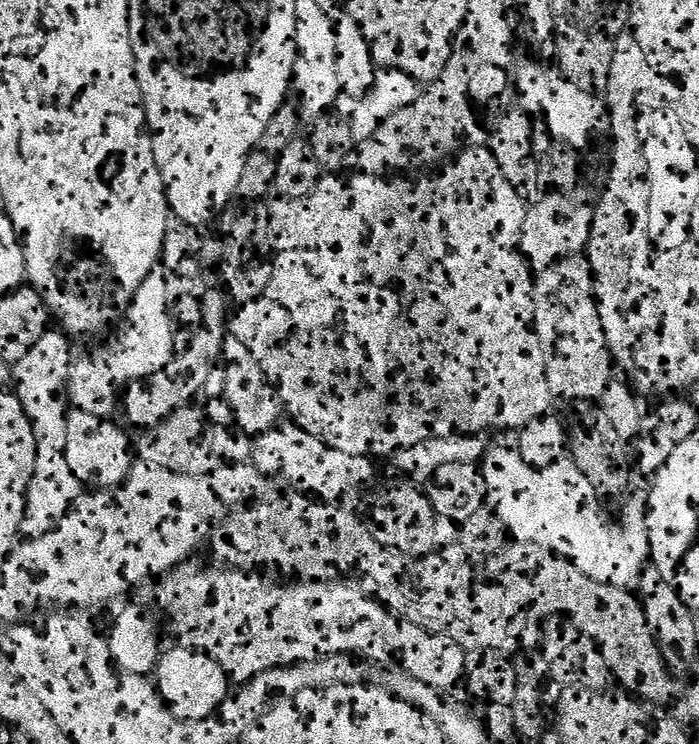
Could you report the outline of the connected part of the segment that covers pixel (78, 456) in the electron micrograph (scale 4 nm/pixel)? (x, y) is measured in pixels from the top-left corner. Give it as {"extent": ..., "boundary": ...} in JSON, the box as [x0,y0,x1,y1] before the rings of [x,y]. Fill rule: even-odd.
{"extent":[66,410,134,490],"boundary":[[[79,410],[66,415],[66,462],[74,470],[74,478],[92,490],[120,487],[134,463],[133,445],[128,445],[127,436],[108,420]]]}

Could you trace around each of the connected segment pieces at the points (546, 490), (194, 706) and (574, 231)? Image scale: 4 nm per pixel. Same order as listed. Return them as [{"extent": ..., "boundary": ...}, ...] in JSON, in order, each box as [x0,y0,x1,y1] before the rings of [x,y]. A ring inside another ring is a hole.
[{"extent":[482,447,650,589],"boundary":[[[489,447],[482,461],[484,485],[488,491],[487,503],[506,522],[509,537],[522,544],[537,544],[549,548],[557,556],[564,556],[586,578],[594,578],[594,582],[602,582],[610,586],[639,589],[640,576],[650,564],[650,549],[648,547],[648,518],[646,504],[643,499],[632,500],[624,508],[624,517],[620,524],[611,524],[600,509],[601,497],[597,496],[590,482],[586,482],[586,474],[578,470],[578,466],[567,459],[559,460],[549,468],[535,468],[520,457],[519,451],[512,448]]]},{"extent":[154,646,230,720],"boundary":[[[172,646],[161,655],[154,669],[156,691],[163,698],[168,711],[176,720],[201,720],[213,716],[223,700],[230,695],[230,681],[218,662],[203,652],[191,652],[189,648]],[[229,688],[229,689],[228,689]]]},{"extent":[520,194,593,273],"boundary":[[[549,194],[537,204],[531,205],[522,226],[520,252],[533,273],[545,272],[558,261],[568,256],[581,255],[587,249],[592,233],[593,205],[584,200],[575,200],[572,194]]]}]

